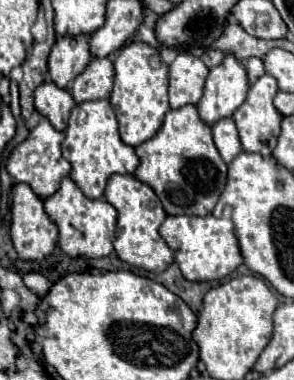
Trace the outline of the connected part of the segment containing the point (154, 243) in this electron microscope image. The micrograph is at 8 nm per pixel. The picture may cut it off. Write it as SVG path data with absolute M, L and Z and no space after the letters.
M113 174L107 180L105 200L117 210L115 252L123 262L147 272L163 272L167 266L173 264L173 250L163 242L159 234L159 226L163 224L167 214L163 212L163 206L151 186L139 182L135 176Z

